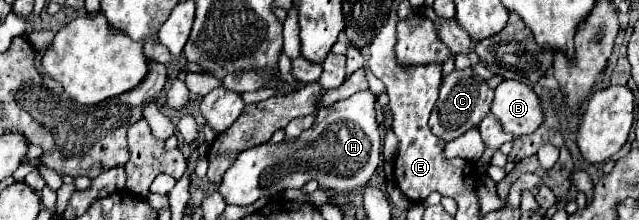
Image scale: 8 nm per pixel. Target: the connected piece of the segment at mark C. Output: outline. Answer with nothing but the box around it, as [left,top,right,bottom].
[429,67,493,141]

